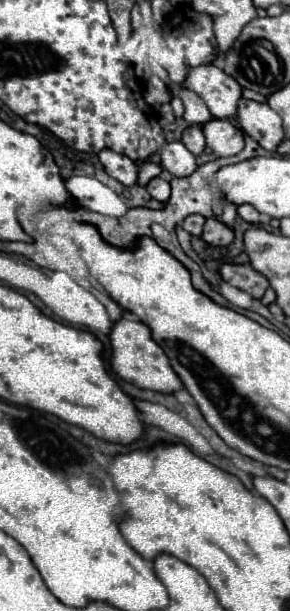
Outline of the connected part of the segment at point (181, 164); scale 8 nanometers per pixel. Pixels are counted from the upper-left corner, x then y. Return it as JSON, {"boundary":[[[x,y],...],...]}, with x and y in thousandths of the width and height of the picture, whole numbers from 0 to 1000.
{"boundary":[[[566,234],[545,247],[559,273],[600,290],[648,290],[676,280],[669,254],[628,234]]]}

